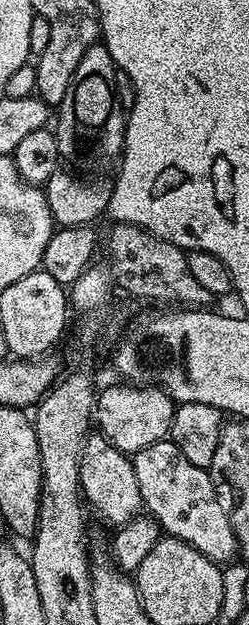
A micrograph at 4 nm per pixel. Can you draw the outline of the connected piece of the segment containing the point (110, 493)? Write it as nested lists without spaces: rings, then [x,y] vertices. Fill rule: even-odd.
[[[93,432],[88,435],[83,444],[83,452],[81,453],[81,467],[79,468],[79,480],[81,481],[81,492],[86,503],[93,505],[93,510],[105,522],[110,522],[113,528],[126,526],[131,519],[138,517],[142,513],[143,507],[141,497],[139,496],[139,484],[135,480],[135,468],[133,467],[132,457],[123,452],[119,452],[119,448],[115,448],[115,444],[111,444],[99,432]]]

